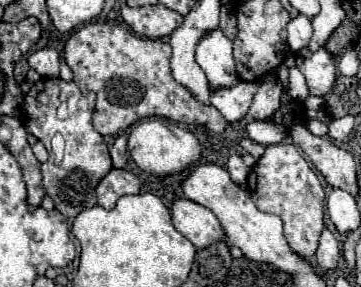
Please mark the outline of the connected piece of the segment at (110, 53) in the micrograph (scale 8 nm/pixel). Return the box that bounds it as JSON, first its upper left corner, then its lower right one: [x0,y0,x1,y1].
[63,22,227,136]

